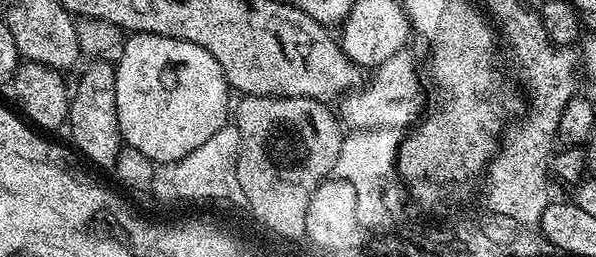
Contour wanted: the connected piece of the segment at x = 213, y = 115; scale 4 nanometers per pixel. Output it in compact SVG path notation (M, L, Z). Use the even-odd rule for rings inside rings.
M134 33L130 39L121 44L122 56L116 59L116 117L122 130L125 146L139 150L144 157L159 165L171 165L180 162L192 149L204 145L216 129L227 126L226 114L231 114L232 88L226 82L224 73L208 53L208 49L200 49L200 45L192 45L188 41L176 41L172 37L144 35Z

